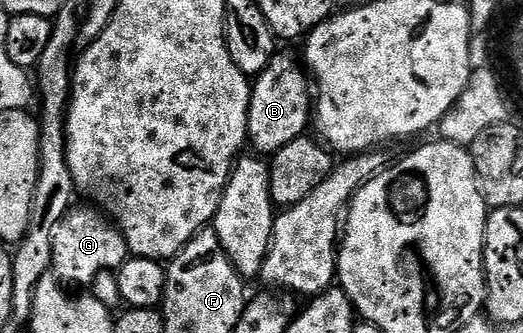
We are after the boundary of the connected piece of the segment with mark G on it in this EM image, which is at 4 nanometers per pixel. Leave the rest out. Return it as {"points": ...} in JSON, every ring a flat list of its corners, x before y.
{"points":[[77,205,69,210,61,218,59,225,55,225,55,233,51,237,52,274,56,275,69,289,92,288,95,277,99,277,99,273,116,272,117,268,122,267,131,255,124,237,116,226,100,210,89,205,84,206]]}

